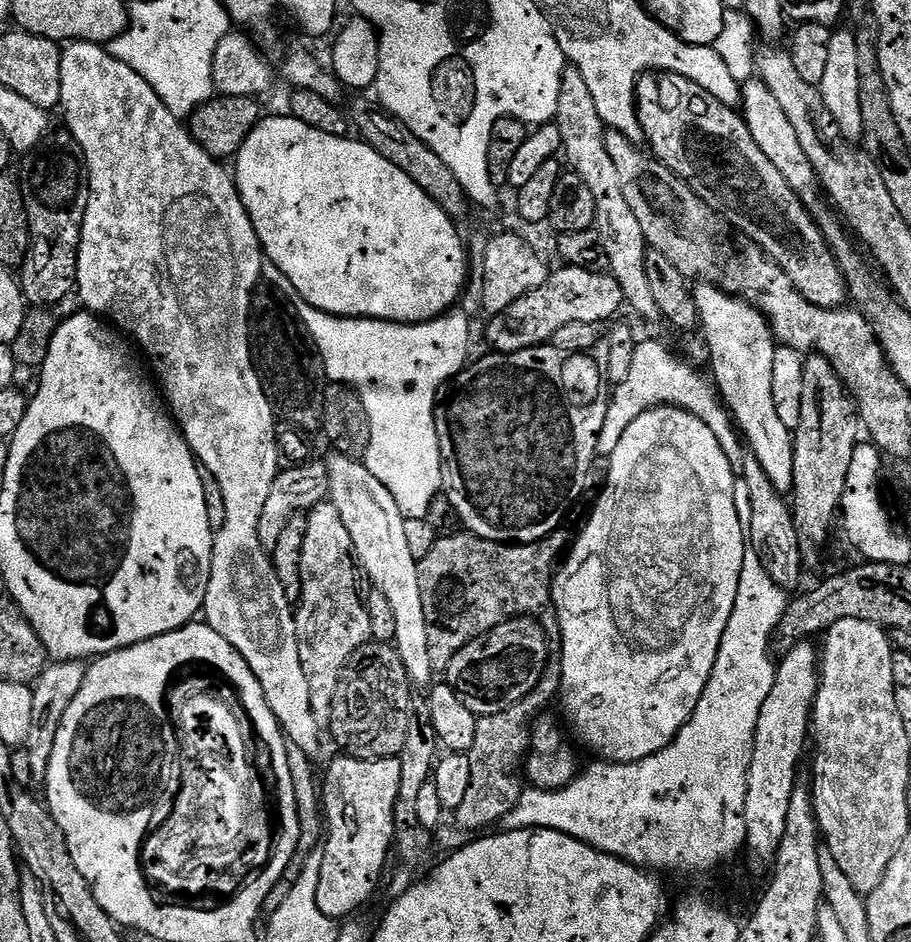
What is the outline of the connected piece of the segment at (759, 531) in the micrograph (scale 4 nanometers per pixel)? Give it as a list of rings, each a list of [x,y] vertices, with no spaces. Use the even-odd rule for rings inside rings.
[[[750,454],[744,457],[742,479],[746,482],[746,490],[750,490],[750,520],[746,524],[746,540],[758,554],[762,566],[766,566],[766,574],[774,578],[779,588],[793,590],[800,584],[800,575],[806,572],[804,555],[798,546],[798,530],[794,526],[794,518],[785,493],[774,490],[770,478],[766,478],[766,470],[758,466],[758,458]]]

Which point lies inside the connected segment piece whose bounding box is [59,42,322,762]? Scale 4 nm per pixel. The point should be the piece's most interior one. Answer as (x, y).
(167, 251)

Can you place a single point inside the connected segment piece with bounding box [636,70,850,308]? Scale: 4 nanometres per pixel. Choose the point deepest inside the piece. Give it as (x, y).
(707, 143)

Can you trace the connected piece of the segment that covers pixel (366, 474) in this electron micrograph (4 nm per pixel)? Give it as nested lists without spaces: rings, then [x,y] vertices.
[[[332,454],[326,460],[328,466],[328,491],[330,503],[338,506],[350,538],[354,538],[356,559],[362,565],[371,587],[386,594],[390,606],[394,609],[396,653],[408,671],[413,685],[431,685],[434,680],[430,662],[430,646],[426,642],[426,614],[422,610],[422,590],[418,586],[418,561],[410,554],[410,545],[406,543],[406,526],[394,494],[370,474],[370,470],[359,459],[351,456]]]

